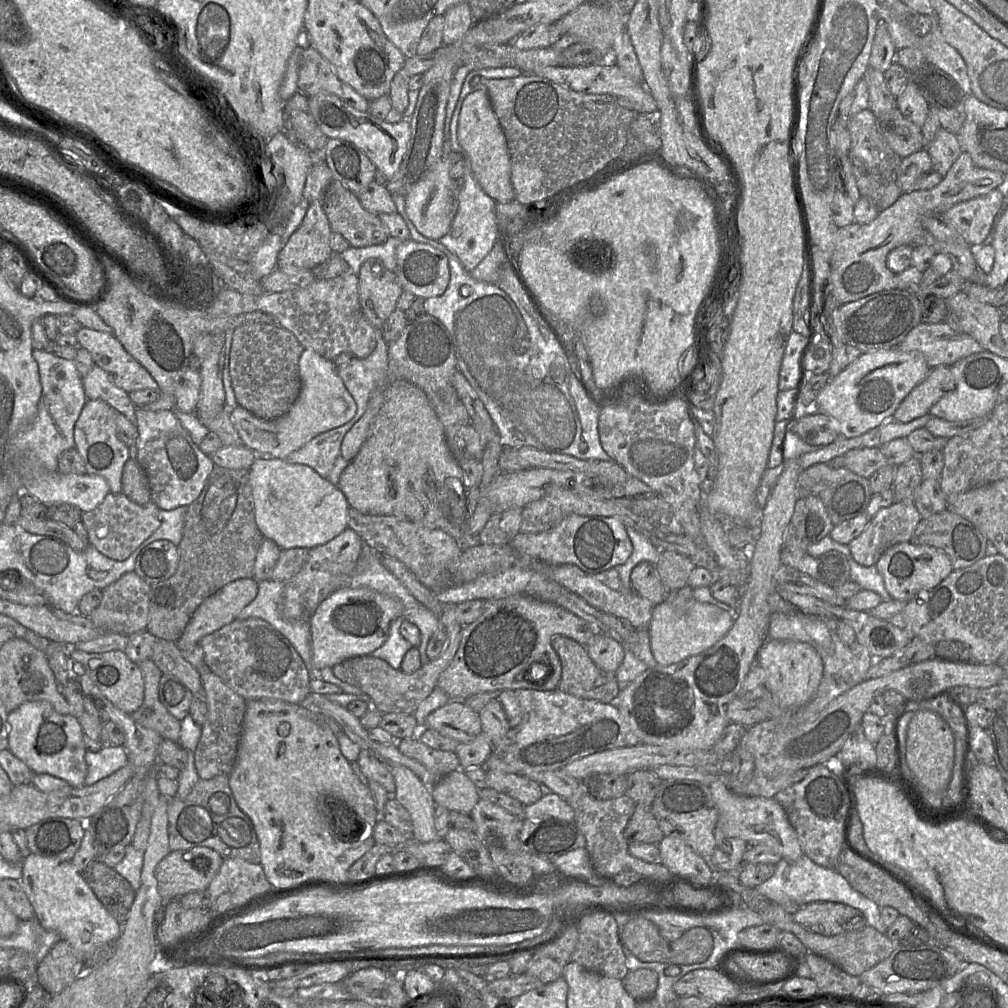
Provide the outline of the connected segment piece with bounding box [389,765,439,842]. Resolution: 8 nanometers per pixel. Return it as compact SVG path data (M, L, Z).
M389 766L396 790L393 798L404 806L411 815L413 830L411 837L420 842L439 839L434 824L435 802L430 787L405 766Z

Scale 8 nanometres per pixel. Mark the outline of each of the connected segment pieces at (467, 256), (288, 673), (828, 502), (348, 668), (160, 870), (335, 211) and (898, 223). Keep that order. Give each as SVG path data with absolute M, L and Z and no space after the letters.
M465 151L463 164L463 185L461 187L457 186L456 191L456 200L459 203L458 214L455 215L448 233L437 241L453 252L464 269L471 272L490 252L497 241L496 231L498 226L495 215L496 201L481 188L475 179L469 157Z
M235 619L200 641L205 662L210 670L246 701L277 699L290 704L301 704L311 694L314 673L310 670L291 642L265 620Z
M819 463L803 469L798 476L795 492L797 499L807 496L820 498L833 525L863 513L872 497L867 478L855 474L846 467L831 468L827 463Z
M443 604L440 620L447 633L445 648L441 654L422 665L414 673L404 673L394 669L385 660L372 655L357 656L347 659L333 667L334 675L343 682L359 688L369 697L370 705L380 713L413 715L420 703L436 688L439 676L454 658L461 640L463 626L456 619L457 604Z
M209 847L171 851L155 868L160 897L165 902L190 892L206 890L223 860Z
M339 180L331 181L322 204L331 230L340 233L351 247L382 244L391 236L378 215L367 211Z
M962 151L942 181L932 189L902 193L897 201L879 212L868 224L852 223L838 228L835 249L830 257L833 295L839 305L871 294L898 288L897 275L886 265L889 252L901 245L913 245L923 230L923 216L944 213L959 202L970 200L996 189L1005 174L978 167L969 153Z

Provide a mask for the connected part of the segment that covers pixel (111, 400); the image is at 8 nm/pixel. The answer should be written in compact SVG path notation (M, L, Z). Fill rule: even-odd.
M95 364L82 378L82 383L87 400L103 400L136 424L136 406L130 400L129 394L117 387L98 365Z

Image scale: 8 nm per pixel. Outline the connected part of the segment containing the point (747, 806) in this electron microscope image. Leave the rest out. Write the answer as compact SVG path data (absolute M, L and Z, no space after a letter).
M722 781L711 783L709 788L718 809L716 827L720 828L727 837L740 838L749 845L767 845L788 861L796 861L803 855L794 827L782 805L774 798L738 794Z

